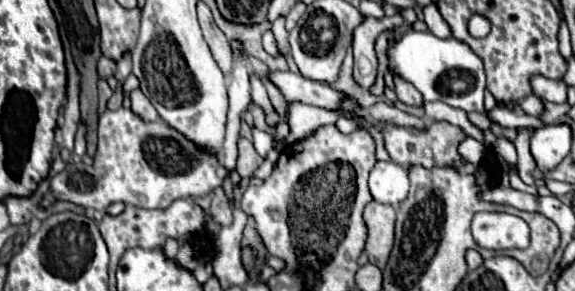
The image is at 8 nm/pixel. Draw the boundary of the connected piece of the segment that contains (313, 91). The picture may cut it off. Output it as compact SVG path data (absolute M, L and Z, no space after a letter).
M292 71L268 73L268 81L280 89L280 93L288 103L298 101L298 103L316 105L322 109L338 109L340 101L344 99L342 91L336 91L320 81L310 81Z

